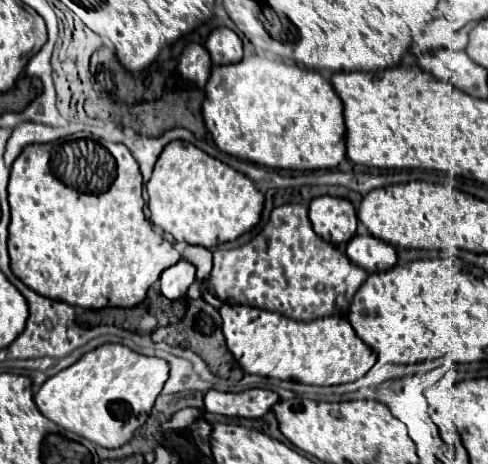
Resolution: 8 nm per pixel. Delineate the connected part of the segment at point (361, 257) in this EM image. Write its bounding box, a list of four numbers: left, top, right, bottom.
[346,235,396,273]

